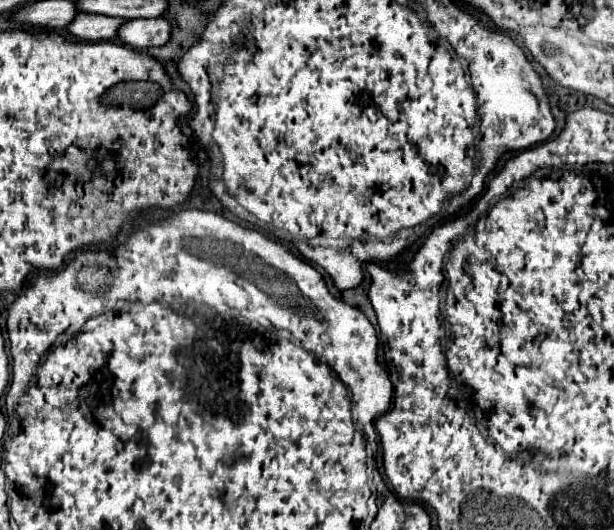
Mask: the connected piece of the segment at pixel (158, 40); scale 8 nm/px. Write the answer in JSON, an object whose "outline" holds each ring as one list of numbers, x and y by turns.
{"outline":[[164,17,132,19,132,21,126,21,118,31,120,41,138,49,152,47,152,45,160,47,170,39,170,35,172,35,172,25]]}

